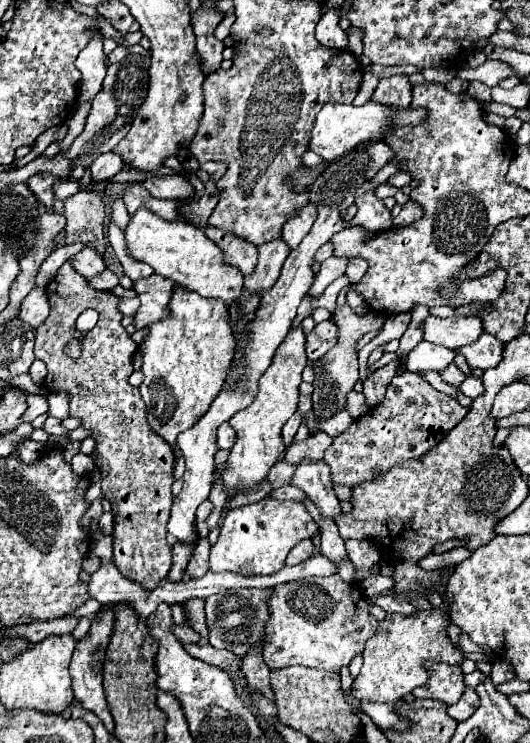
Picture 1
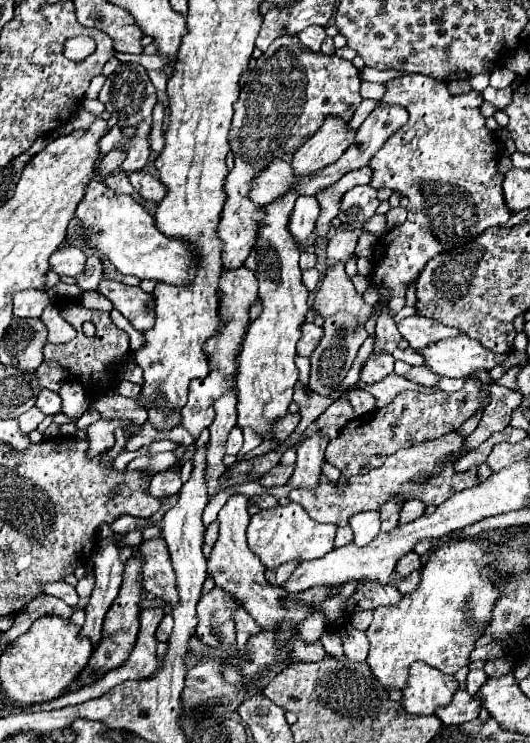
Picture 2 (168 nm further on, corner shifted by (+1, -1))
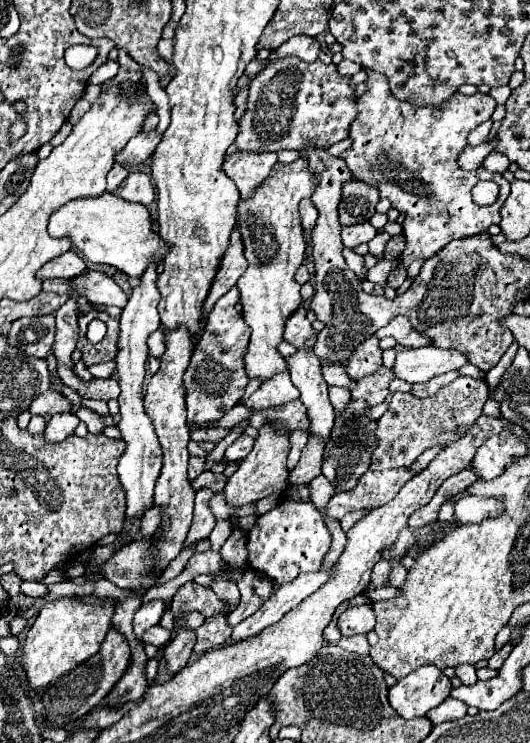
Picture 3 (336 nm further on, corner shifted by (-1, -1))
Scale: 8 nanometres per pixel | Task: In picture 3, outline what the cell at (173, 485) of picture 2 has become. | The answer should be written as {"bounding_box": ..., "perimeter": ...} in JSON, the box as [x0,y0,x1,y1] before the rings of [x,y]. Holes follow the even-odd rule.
{"bounding_box":[140,507,162,537],"perimeter":[[[154,507],[144,515],[144,525],[140,525],[140,537],[148,537],[148,533],[156,533],[162,519],[162,509]]]}

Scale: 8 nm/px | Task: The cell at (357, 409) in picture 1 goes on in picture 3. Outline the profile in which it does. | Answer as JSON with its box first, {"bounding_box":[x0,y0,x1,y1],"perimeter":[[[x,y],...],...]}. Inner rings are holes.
{"bounding_box":[352,367,394,405],"perimeter":[[[388,367],[378,369],[372,373],[372,377],[362,377],[356,381],[356,387],[352,389],[354,399],[364,399],[368,405],[378,405],[388,397],[388,383],[394,379],[392,371]]]}

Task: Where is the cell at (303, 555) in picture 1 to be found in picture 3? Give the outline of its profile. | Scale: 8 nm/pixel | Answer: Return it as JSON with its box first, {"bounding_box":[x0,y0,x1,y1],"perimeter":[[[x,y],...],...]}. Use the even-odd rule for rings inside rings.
{"bounding_box":[226,569,272,627],"perimeter":[[[248,569],[244,573],[244,577],[238,581],[238,589],[240,589],[240,603],[234,611],[228,613],[226,621],[230,627],[238,625],[240,621],[244,621],[246,617],[250,617],[252,613],[256,613],[256,609],[270,597],[272,593],[272,579],[256,573],[254,569]]]}

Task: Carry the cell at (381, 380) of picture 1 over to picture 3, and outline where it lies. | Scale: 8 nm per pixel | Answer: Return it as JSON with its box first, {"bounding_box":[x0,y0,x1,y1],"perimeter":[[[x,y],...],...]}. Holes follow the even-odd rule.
{"bounding_box":[346,335,382,379],"perimeter":[[[372,335],[366,341],[362,341],[360,347],[356,347],[356,353],[352,353],[352,357],[348,359],[346,373],[352,379],[362,379],[366,375],[372,375],[380,367],[382,367],[382,349],[378,347],[378,337]]]}

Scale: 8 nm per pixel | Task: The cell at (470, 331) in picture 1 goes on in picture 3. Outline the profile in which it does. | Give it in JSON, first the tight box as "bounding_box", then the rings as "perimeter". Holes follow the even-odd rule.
{"bounding_box":[376,315,430,347],"perimeter":[[[396,315],[386,327],[376,331],[378,339],[382,339],[386,335],[392,335],[398,341],[398,345],[404,345],[404,347],[424,347],[430,343],[430,339],[426,339],[424,335],[420,335],[412,329],[408,317],[404,317],[404,315]]]}

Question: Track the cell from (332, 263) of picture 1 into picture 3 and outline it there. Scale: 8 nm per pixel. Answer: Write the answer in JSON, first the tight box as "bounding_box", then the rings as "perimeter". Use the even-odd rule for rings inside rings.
{"bounding_box":[342,221,376,249],"perimeter":[[[366,221],[362,225],[352,225],[352,227],[342,227],[342,243],[350,249],[368,243],[376,235],[376,229]]]}

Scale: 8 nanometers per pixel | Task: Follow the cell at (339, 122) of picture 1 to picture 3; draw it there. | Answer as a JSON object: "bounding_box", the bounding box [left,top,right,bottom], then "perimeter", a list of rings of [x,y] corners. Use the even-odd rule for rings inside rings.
{"bounding_box":[236,157,316,381],"perimeter":[[[302,157],[296,159],[294,163],[288,163],[288,165],[276,163],[274,169],[272,169],[272,173],[268,175],[268,179],[262,185],[258,185],[258,189],[254,189],[252,197],[238,201],[238,229],[240,229],[240,235],[242,235],[244,257],[248,259],[248,269],[238,279],[236,287],[240,289],[242,319],[252,329],[248,353],[246,353],[244,359],[246,359],[246,373],[248,373],[248,377],[260,377],[262,381],[270,379],[272,375],[276,375],[280,371],[286,371],[286,361],[278,353],[276,347],[282,341],[286,319],[302,305],[300,285],[294,281],[294,273],[302,265],[304,251],[306,251],[306,243],[304,243],[304,235],[302,235],[302,225],[300,225],[300,213],[298,213],[298,203],[304,197],[310,197],[312,189],[316,187],[316,177],[312,177],[312,173],[308,171],[306,163],[308,161],[302,159]]]}

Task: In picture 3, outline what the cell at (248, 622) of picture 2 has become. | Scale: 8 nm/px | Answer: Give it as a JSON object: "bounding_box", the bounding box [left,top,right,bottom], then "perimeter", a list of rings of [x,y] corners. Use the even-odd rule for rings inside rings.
{"bounding_box":[210,581,240,609],"perimeter":[[[212,581],[210,589],[230,605],[230,609],[236,607],[236,603],[240,601],[240,595],[238,595],[238,587],[234,581]]]}

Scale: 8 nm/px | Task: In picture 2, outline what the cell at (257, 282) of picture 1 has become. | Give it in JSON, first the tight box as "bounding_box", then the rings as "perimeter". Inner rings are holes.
{"bounding_box":[206,389,236,497],"perimeter":[[[228,389],[216,403],[216,419],[208,427],[210,429],[210,447],[208,447],[208,469],[206,469],[206,481],[208,481],[208,493],[210,497],[218,493],[218,477],[226,469],[222,463],[224,457],[224,443],[230,433],[230,429],[236,425],[236,389]]]}

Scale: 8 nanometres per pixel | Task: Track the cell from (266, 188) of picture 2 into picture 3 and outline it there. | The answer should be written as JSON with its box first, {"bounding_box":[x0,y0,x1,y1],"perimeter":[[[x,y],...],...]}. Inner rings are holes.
{"bounding_box":[224,151,276,199],"perimeter":[[[236,151],[234,155],[224,159],[224,173],[236,183],[240,197],[248,199],[252,195],[252,189],[264,181],[272,165],[276,163],[276,153],[248,153],[248,151]]]}

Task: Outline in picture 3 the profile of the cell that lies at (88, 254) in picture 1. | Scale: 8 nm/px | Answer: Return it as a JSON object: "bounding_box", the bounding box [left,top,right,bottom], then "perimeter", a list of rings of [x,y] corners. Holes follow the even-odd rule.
{"bounding_box":[36,251,86,279],"perimeter":[[[68,251],[52,261],[48,261],[46,265],[42,265],[36,273],[36,277],[40,279],[70,279],[80,275],[86,269],[86,263],[82,257],[78,257],[74,251]]]}

